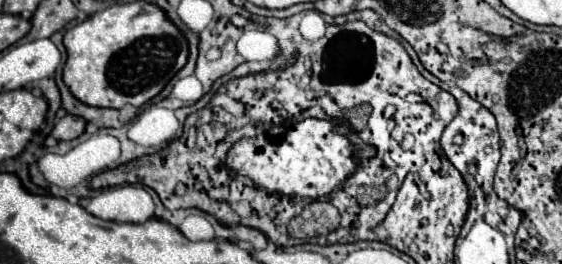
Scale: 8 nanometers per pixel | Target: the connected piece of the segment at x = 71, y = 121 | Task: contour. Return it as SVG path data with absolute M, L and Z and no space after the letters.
M65 115L59 119L51 131L51 137L57 141L71 141L77 139L85 131L85 121L77 115Z

